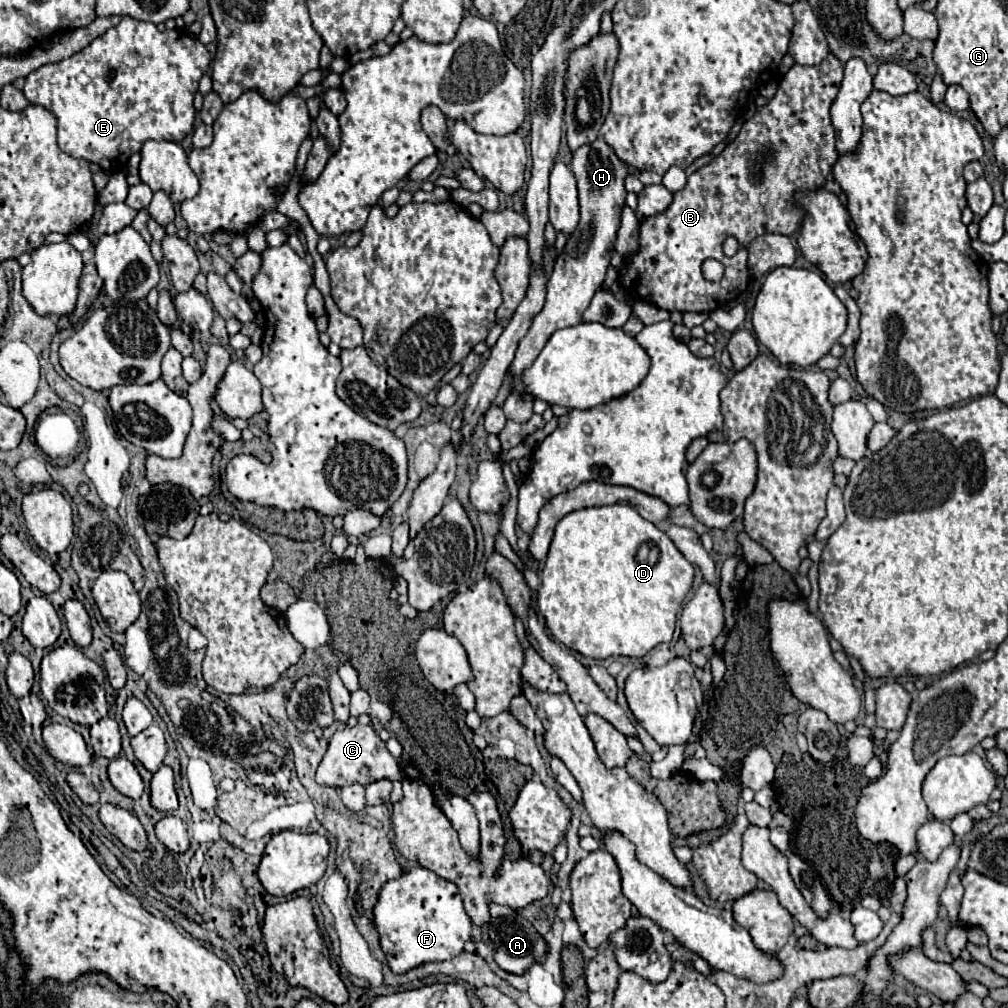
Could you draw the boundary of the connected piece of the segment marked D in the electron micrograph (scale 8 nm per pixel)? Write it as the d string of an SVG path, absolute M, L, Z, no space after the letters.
M625 504L583 508L559 520L555 536L541 570L537 606L551 636L577 650L585 658L605 660L609 656L641 658L661 642L671 642L677 612L693 584L693 566L683 558L665 532L643 520L635 508Z

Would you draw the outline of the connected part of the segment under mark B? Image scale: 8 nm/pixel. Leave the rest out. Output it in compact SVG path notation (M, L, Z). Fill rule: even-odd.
M829 54L817 66L801 66L793 64L789 72L779 82L777 94L761 106L751 120L747 120L739 132L739 136L707 166L699 168L687 178L683 190L675 192L673 204L655 216L649 216L641 222L639 236L639 252L625 260L623 270L619 272L621 288L627 292L631 300L645 300L663 310L677 312L713 312L719 306L725 306L739 298L737 292L743 292L749 284L749 268L747 268L747 246L753 238L761 234L783 234L791 236L797 232L803 212L793 204L793 194L803 188L811 190L823 186L827 174L837 162L839 154L835 148L835 130L831 124L829 108L837 98L839 84L843 80L843 62L839 62L833 54ZM733 236L739 242L739 250L733 258L723 254L723 242ZM705 260L717 260L723 264L725 272L719 282L711 282L703 276L701 266Z

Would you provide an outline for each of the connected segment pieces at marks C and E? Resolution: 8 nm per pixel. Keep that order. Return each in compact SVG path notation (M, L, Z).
M355 724L355 726L345 726L333 734L329 740L327 754L323 756L319 768L317 768L317 782L321 786L347 786L353 782L359 784L369 784L381 778L389 780L403 780L403 770L399 768L397 760L387 752L383 740L375 734L371 726L365 724Z
M125 16L117 26L111 26L101 38L95 38L71 58L33 70L25 78L23 94L31 104L43 106L57 116L57 144L65 154L93 162L105 172L113 172L125 168L129 156L139 152L145 140L181 142L193 130L193 96L201 76L209 70L209 64L211 56L207 48L185 30L175 28L161 32L151 22L139 22Z

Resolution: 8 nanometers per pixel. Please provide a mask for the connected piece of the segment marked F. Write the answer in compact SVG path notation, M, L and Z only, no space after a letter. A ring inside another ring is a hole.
M421 866L405 872L399 880L385 882L373 914L381 948L395 974L403 974L425 962L455 958L471 938L473 928L457 886Z

